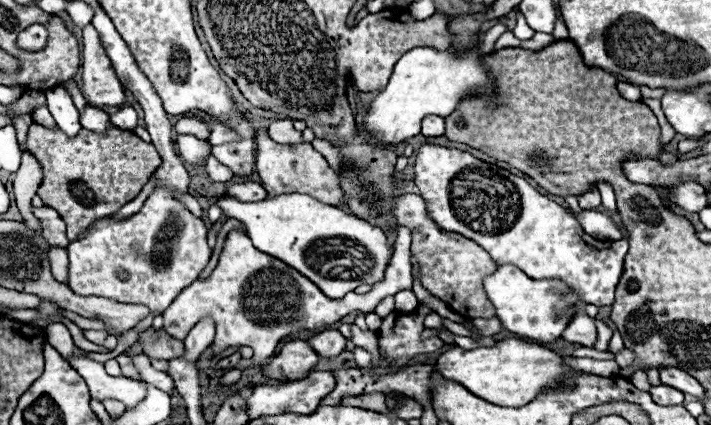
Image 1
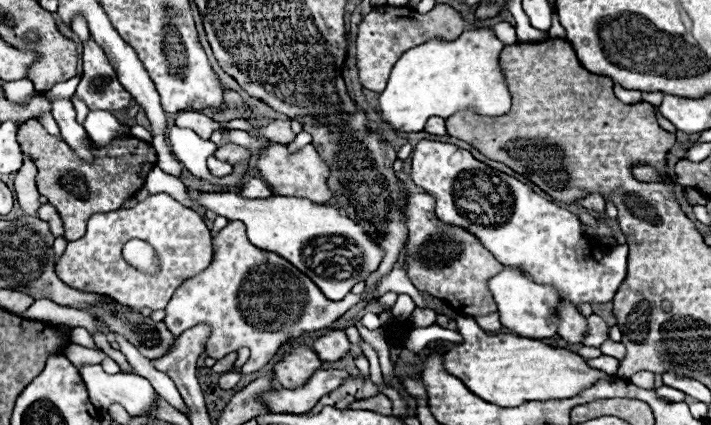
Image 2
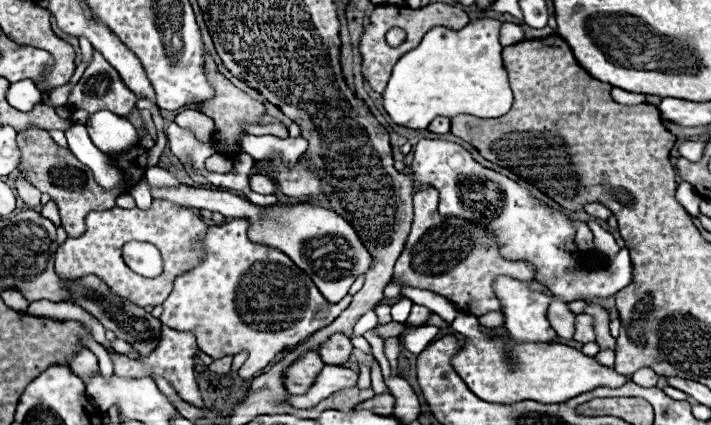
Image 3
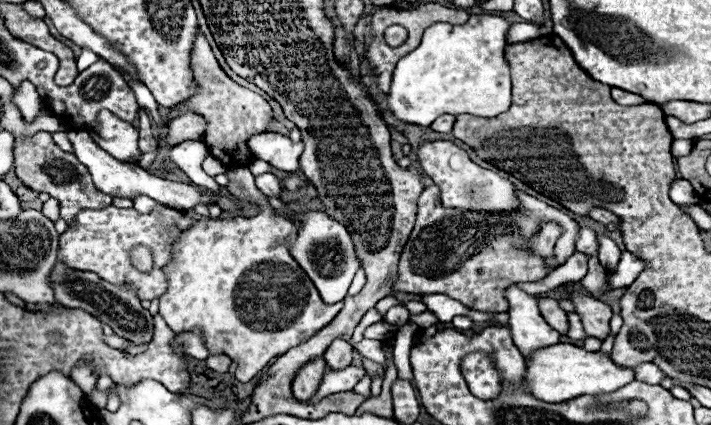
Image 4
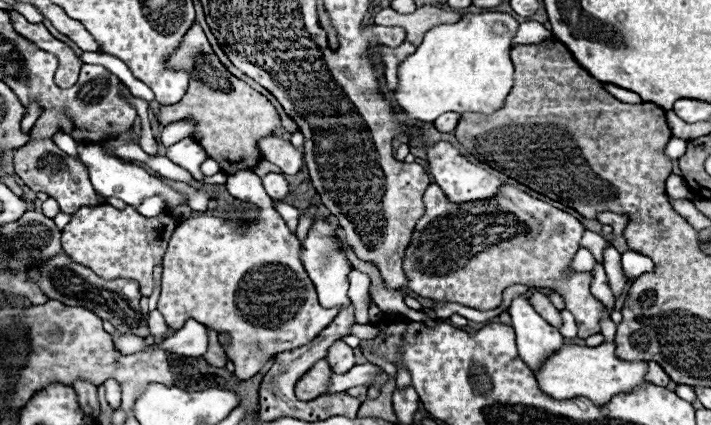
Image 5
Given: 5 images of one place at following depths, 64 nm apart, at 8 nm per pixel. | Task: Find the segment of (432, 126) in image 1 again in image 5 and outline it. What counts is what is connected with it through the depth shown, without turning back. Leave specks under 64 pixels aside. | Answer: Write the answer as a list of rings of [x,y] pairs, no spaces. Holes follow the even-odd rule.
[[[446,112],[446,114],[442,114],[440,118],[434,120],[434,126],[436,126],[440,132],[454,132],[458,120],[460,120],[460,114],[456,114],[456,112]]]

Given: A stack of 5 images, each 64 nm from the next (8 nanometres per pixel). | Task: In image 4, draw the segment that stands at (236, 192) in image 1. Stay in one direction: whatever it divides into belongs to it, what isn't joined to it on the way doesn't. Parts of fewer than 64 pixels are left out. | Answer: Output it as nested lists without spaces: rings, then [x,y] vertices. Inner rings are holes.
[[[266,172],[266,174],[256,176],[256,184],[258,184],[258,188],[262,192],[266,192],[266,196],[280,196],[282,194],[282,182],[272,172]]]

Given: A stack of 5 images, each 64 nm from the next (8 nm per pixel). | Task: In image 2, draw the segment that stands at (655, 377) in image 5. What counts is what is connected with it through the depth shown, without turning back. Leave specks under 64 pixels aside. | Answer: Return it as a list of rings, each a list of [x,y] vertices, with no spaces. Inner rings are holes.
[[[640,370],[630,378],[632,384],[638,384],[642,388],[654,388],[654,374],[648,370]]]

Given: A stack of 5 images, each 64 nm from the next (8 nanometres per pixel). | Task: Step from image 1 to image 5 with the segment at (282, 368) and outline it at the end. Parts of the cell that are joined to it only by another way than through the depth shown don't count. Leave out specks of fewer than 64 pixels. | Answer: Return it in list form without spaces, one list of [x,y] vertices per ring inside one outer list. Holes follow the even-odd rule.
[[[320,360],[318,364],[314,364],[314,368],[310,368],[310,372],[306,372],[306,376],[296,384],[296,398],[302,402],[314,400],[322,394],[330,394],[328,386],[330,386],[330,376],[332,376],[332,368],[326,360]]]

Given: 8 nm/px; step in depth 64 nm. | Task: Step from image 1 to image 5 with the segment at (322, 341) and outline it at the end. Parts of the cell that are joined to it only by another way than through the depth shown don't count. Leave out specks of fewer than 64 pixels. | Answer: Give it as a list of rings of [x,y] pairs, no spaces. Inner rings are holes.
[[[342,340],[332,344],[326,360],[330,362],[334,374],[346,374],[356,364],[354,362],[354,350],[348,344],[344,344]]]

